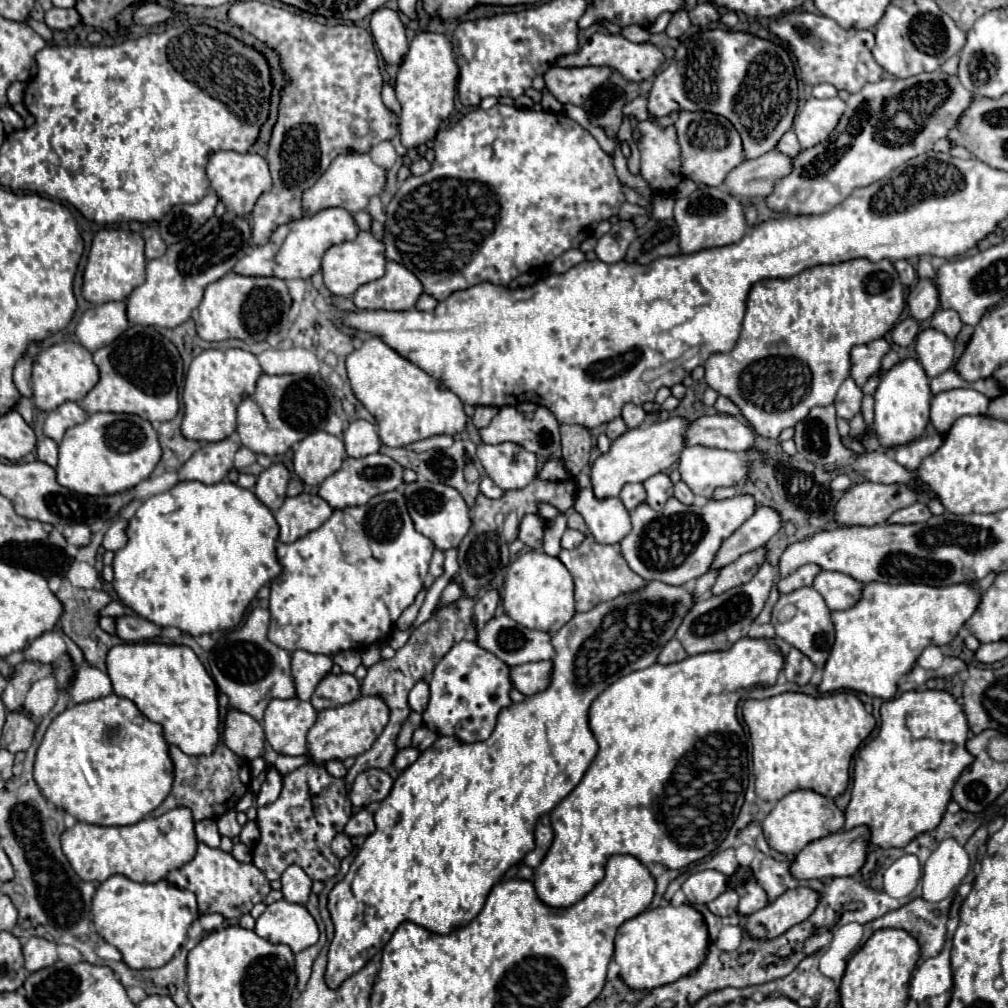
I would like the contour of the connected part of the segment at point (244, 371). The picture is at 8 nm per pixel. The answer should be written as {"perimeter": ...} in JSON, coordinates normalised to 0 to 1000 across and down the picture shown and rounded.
{"perimeter":[[[205,346],[195,352],[184,373],[180,392],[182,416],[180,430],[193,438],[219,438],[225,436],[235,420],[235,402],[251,392],[253,380],[259,372],[255,354],[243,346]]]}

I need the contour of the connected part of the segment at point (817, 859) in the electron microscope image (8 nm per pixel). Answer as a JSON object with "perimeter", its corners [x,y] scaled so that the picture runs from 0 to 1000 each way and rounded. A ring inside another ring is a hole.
{"perimeter":[[[854,818],[854,820],[846,820],[842,824],[832,824],[832,826],[816,830],[816,832],[805,834],[789,850],[789,854],[785,858],[785,868],[789,868],[791,872],[816,872],[816,870],[842,870],[842,868],[848,868],[860,852],[862,830],[864,830],[862,820]]]}

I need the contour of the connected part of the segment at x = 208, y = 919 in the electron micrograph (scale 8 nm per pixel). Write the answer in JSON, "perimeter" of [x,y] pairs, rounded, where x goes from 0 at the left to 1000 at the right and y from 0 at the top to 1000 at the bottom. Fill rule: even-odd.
{"perimeter":[[[211,906],[211,908],[201,908],[201,910],[199,910],[199,918],[201,918],[203,924],[217,922],[221,916],[223,916],[223,910],[221,910],[221,908],[215,908],[215,906]]]}

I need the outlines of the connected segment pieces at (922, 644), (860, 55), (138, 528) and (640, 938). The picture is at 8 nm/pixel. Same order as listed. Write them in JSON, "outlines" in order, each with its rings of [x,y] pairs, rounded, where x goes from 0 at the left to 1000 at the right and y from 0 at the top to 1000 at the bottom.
{"outlines":[[[[860,578],[858,592],[840,606],[826,606],[826,620],[830,626],[828,640],[816,662],[816,674],[811,680],[813,688],[824,688],[830,684],[848,684],[872,693],[886,693],[892,674],[902,668],[910,656],[910,650],[922,640],[939,640],[965,610],[971,600],[971,586],[961,580],[920,582],[910,578]]],[[[781,13],[765,21],[763,29],[783,43],[787,55],[791,57],[793,74],[799,82],[824,82],[830,88],[850,92],[858,82],[872,80],[876,76],[876,66],[866,59],[864,49],[868,37],[864,31],[836,29],[826,19],[807,13]]],[[[180,477],[166,489],[148,493],[126,521],[128,539],[114,549],[112,584],[120,598],[158,622],[176,622],[188,630],[201,630],[237,620],[255,586],[279,570],[275,557],[275,517],[253,493],[229,477],[203,481]]],[[[662,898],[642,902],[622,912],[610,930],[610,953],[616,959],[616,971],[626,981],[650,981],[680,969],[691,961],[703,943],[703,926],[697,908],[686,898]]]]}

